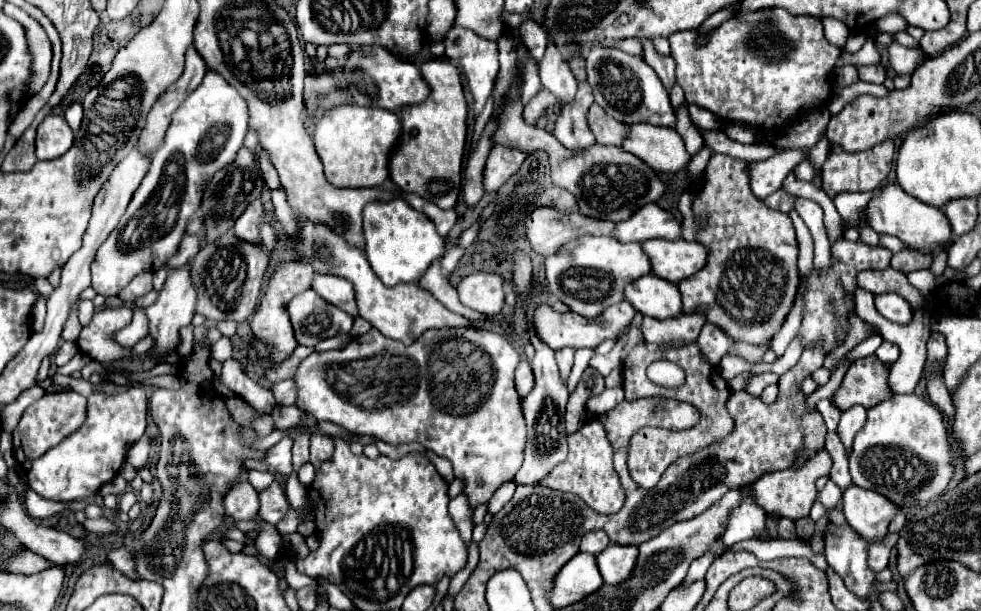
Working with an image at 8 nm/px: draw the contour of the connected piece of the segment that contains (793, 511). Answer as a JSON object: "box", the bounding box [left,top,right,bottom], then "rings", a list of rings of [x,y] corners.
{"box":[751,450,831,518],"rings":[[[825,450],[819,451],[810,458],[802,469],[781,470],[781,472],[769,472],[761,476],[757,482],[751,484],[751,494],[755,502],[765,510],[769,518],[805,518],[809,516],[811,507],[816,501],[817,486],[815,480],[822,476],[827,476],[831,470],[831,456]]]}

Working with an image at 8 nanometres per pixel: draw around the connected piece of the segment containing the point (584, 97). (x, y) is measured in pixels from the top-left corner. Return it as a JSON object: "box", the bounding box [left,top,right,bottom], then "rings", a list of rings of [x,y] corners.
{"box":[553,80,595,152],"rings":[[[583,80],[579,84],[577,90],[577,98],[573,100],[573,104],[563,106],[555,128],[553,128],[553,136],[569,150],[579,152],[585,150],[589,146],[595,144],[593,132],[589,130],[587,122],[585,122],[585,114],[589,110],[589,106],[593,104],[593,92],[587,80]]]}

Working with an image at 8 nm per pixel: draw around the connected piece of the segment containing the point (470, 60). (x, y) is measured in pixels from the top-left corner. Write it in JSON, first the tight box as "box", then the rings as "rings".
{"box":[443,26,499,114],"rings":[[[453,26],[449,30],[449,34],[445,34],[443,38],[443,44],[445,44],[445,56],[457,64],[459,68],[463,68],[467,80],[469,80],[469,88],[471,88],[471,94],[473,94],[473,100],[475,100],[475,114],[479,114],[487,102],[487,98],[491,96],[491,90],[493,90],[493,80],[499,72],[499,60],[497,60],[497,44],[495,42],[489,42],[481,36],[477,36],[473,30],[469,28],[461,28],[461,26]]]}

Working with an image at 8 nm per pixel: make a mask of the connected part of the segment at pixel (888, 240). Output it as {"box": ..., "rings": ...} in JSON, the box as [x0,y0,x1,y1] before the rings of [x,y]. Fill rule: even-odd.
{"box":[879,235,913,253],"rings":[[[880,235],[879,244],[888,248],[893,253],[897,253],[901,250],[913,250],[911,247],[907,246],[905,243],[901,242],[897,237],[890,235]]]}

